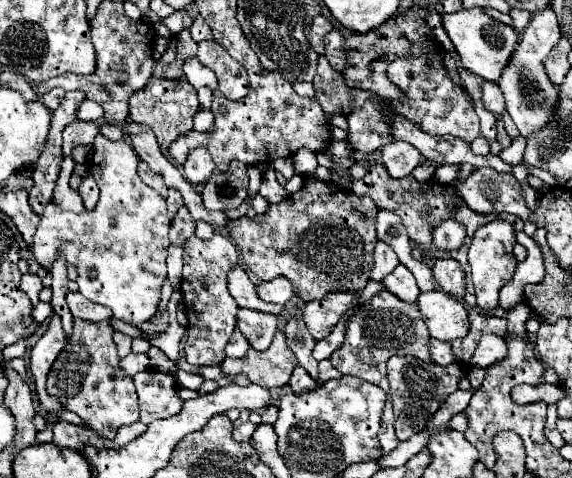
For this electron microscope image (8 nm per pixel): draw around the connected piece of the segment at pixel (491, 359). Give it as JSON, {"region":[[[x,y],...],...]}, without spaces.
{"region":[[[484,336],[474,352],[474,358],[470,360],[470,366],[476,368],[488,368],[496,362],[502,362],[508,354],[506,342],[500,336]]]}

